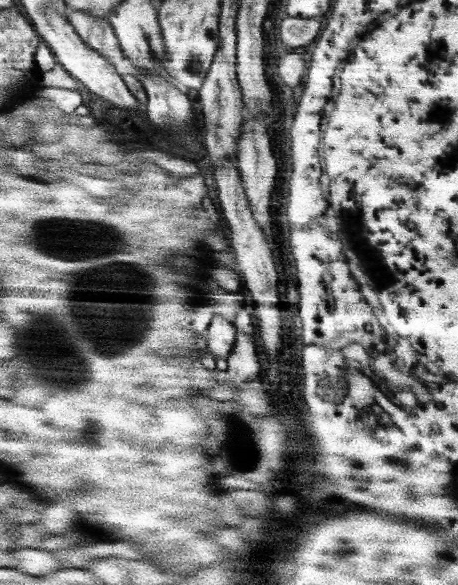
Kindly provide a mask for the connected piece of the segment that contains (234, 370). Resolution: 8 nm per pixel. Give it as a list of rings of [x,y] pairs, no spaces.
[[[241,331],[237,333],[233,351],[226,359],[229,386],[239,386],[247,379],[259,378],[261,365],[259,365],[255,347],[257,343],[253,341],[251,335],[241,333]]]

